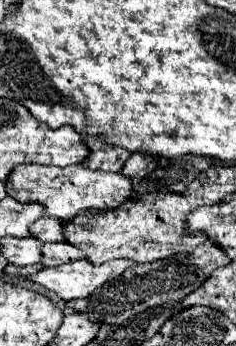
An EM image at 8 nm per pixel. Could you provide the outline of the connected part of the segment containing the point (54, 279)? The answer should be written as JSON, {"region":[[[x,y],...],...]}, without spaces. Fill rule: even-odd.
{"region":[[[78,259],[66,265],[40,269],[38,273],[28,275],[26,279],[58,293],[62,299],[68,301],[68,299],[88,297],[94,289],[102,287],[106,281],[122,275],[122,271],[130,265],[134,263],[126,259],[106,261],[102,265],[92,265],[92,263],[86,263],[84,259]]]}

